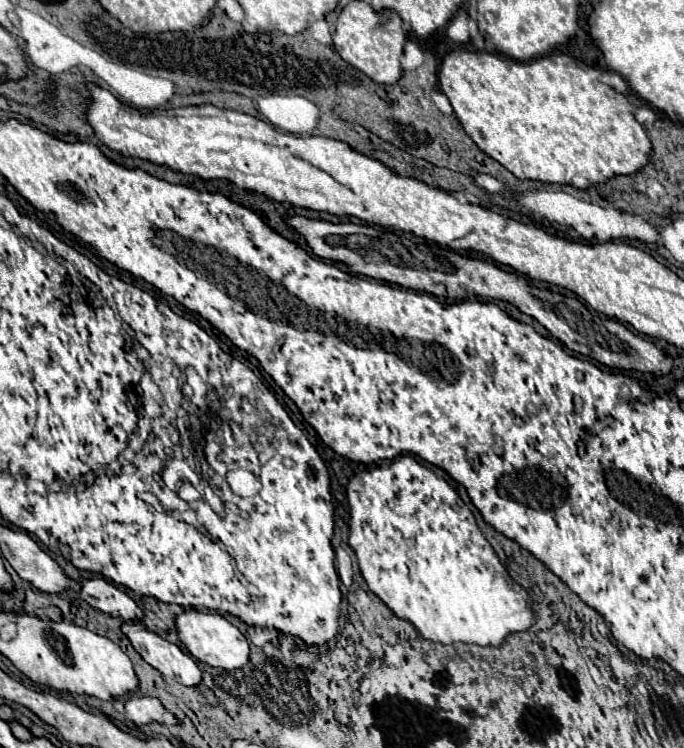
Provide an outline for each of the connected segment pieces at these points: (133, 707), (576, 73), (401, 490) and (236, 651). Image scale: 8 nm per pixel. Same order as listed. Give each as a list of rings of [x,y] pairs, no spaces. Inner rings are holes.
[[[132,697],[126,703],[126,717],[134,725],[146,725],[146,723],[164,723],[164,725],[176,725],[178,719],[166,711],[158,699],[154,697]]]
[[[460,49],[442,59],[438,85],[478,149],[504,165],[518,179],[566,183],[586,189],[590,185],[604,183],[614,175],[630,175],[640,171],[650,161],[652,149],[646,129],[634,119],[628,99],[604,85],[598,77],[600,70],[597,67],[579,62],[564,53],[544,55],[540,59],[520,63],[514,59],[502,59],[488,51]]]
[[[402,455],[388,467],[370,467],[356,473],[348,481],[346,495],[350,507],[348,547],[356,553],[368,589],[396,617],[410,621],[424,639],[442,645],[460,641],[500,647],[508,635],[524,633],[536,623],[526,589],[508,575],[492,545],[480,533],[472,511],[444,479],[414,457]]]
[[[196,609],[184,611],[182,615],[176,617],[176,629],[178,629],[180,641],[186,645],[190,655],[210,667],[236,671],[236,669],[242,669],[250,659],[250,645],[246,637],[218,613],[206,613]]]

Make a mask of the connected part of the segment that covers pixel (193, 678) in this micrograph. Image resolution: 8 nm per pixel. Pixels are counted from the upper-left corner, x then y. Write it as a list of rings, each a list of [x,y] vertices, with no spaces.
[[[124,623],[122,631],[128,635],[130,643],[142,655],[142,659],[158,669],[162,675],[186,687],[196,687],[202,683],[200,667],[190,655],[182,653],[180,647],[148,631],[142,623]]]

